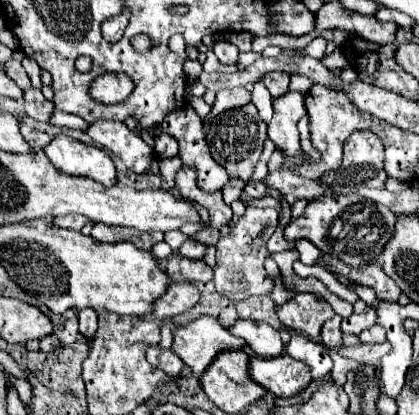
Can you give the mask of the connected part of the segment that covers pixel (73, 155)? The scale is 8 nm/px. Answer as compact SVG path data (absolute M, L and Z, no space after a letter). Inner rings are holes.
M59 135L43 151L53 167L61 173L91 177L105 187L113 187L117 183L117 169L109 153L99 147L91 147L67 135Z

